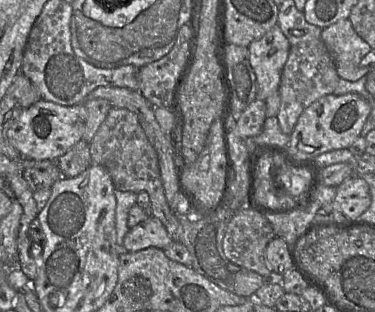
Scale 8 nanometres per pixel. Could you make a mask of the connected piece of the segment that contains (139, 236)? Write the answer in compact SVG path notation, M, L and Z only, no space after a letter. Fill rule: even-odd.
M153 216L129 228L123 239L128 252L137 252L149 247L164 250L173 242L164 225Z

